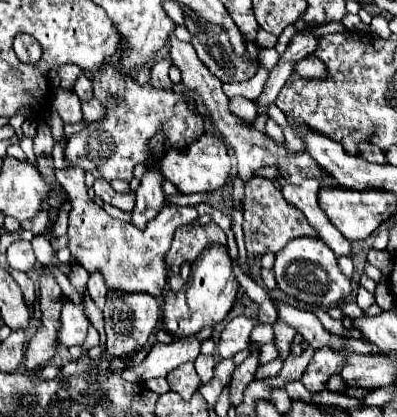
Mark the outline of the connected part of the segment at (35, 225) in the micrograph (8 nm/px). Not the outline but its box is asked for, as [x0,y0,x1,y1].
[21,204,49,235]

